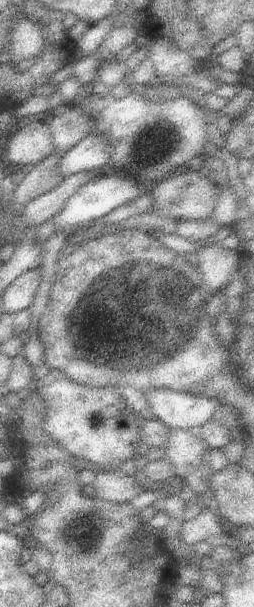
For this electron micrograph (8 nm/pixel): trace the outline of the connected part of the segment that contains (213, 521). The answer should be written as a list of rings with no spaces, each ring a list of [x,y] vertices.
[[[208,505],[193,520],[181,523],[179,529],[181,540],[189,546],[202,538],[213,547],[226,544],[228,535],[222,531],[218,520],[219,517],[214,513],[212,506]]]

